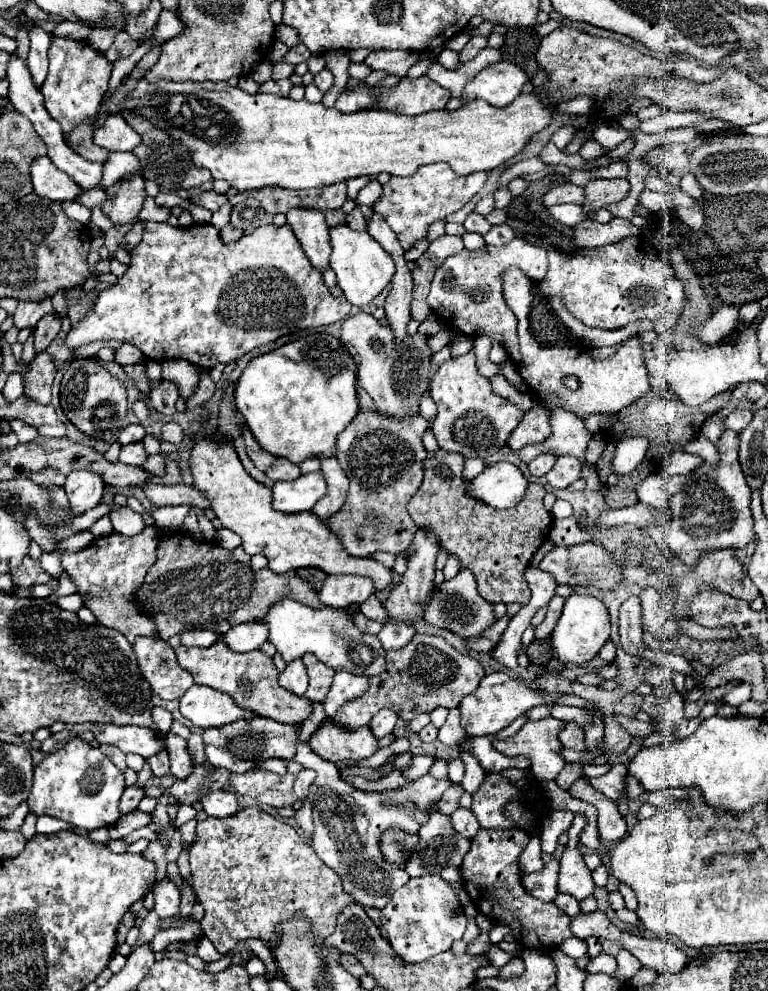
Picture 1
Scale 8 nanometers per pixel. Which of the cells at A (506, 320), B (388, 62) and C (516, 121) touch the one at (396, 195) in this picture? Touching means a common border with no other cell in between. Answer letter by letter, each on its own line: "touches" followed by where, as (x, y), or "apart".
A: apart
B: apart
C: touches (440, 162)

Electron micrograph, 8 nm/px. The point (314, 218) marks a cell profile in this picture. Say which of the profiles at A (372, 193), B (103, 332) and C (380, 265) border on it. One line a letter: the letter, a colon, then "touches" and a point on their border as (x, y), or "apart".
A: apart
B: touches (302, 248)
C: touches (331, 247)

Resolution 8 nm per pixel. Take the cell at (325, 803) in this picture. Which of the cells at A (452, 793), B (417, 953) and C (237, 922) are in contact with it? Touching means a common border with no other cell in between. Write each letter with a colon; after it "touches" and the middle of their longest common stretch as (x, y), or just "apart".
A: touches (443, 793)
B: touches (395, 891)
C: touches (331, 869)

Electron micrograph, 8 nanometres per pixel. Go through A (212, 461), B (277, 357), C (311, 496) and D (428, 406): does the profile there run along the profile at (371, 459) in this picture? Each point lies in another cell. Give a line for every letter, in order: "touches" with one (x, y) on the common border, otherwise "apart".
A: touches (343, 544)
B: touches (343, 430)
C: apart
D: touches (424, 418)

